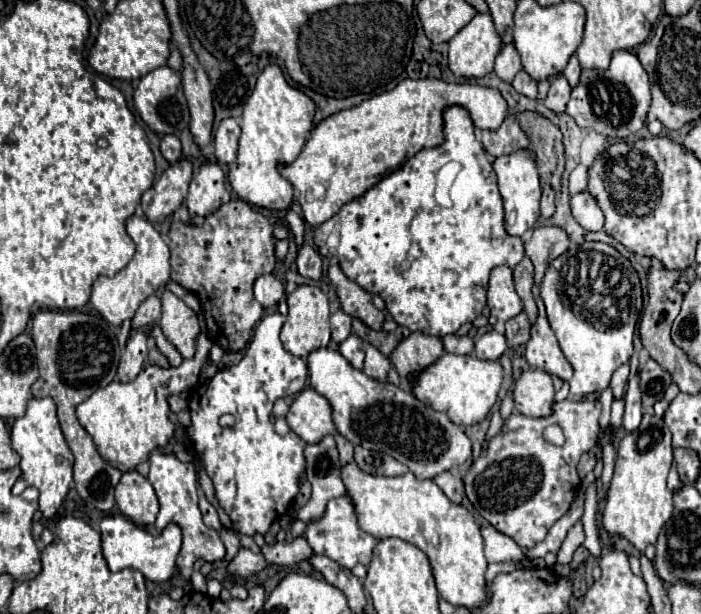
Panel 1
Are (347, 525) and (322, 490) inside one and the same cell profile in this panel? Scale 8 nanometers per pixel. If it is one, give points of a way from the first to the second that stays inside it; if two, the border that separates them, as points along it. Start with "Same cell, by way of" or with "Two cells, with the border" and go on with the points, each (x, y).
Two cells, with the border (306, 523), (320, 518), (329, 500), (346, 495)

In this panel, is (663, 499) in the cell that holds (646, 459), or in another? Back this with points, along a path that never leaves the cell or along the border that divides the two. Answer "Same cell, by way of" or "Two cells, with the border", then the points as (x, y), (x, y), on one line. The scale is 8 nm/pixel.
Same cell, by way of (658, 479)

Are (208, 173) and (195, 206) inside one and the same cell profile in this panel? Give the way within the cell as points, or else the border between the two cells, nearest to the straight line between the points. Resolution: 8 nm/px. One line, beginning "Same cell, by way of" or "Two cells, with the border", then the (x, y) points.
Same cell, by way of (207, 198)

